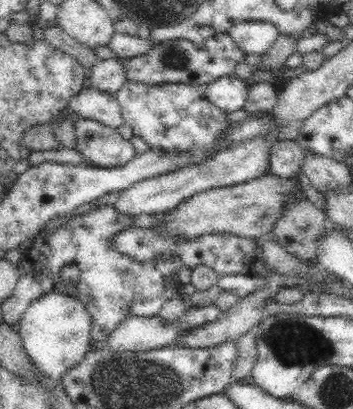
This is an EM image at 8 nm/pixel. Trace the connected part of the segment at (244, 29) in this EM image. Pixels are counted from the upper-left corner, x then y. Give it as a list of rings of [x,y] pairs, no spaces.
[[[257,20],[235,22],[228,32],[247,55],[265,54],[280,35],[272,22]]]

